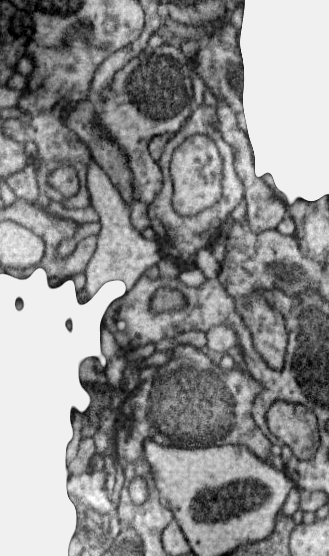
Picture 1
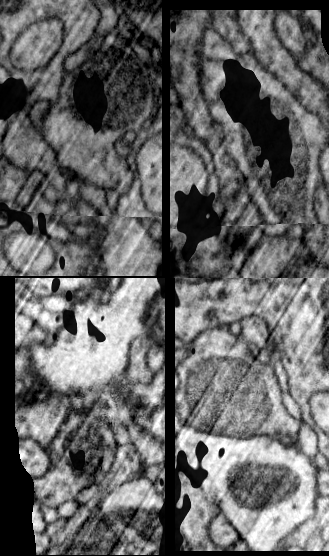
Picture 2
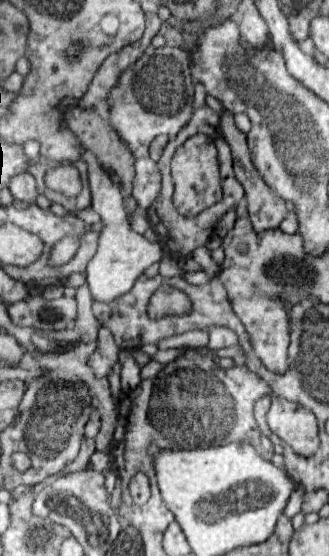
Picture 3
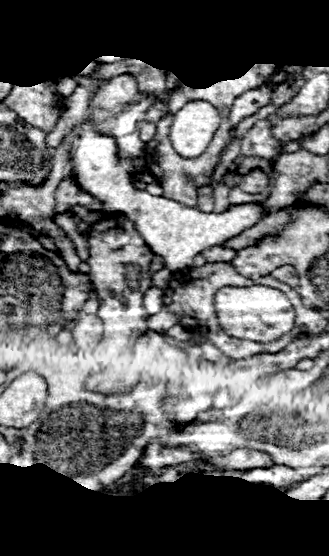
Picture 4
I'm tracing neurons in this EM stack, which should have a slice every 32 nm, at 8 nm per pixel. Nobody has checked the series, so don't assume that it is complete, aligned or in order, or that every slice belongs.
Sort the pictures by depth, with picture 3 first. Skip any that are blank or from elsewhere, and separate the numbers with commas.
3, 1, 4, 2

